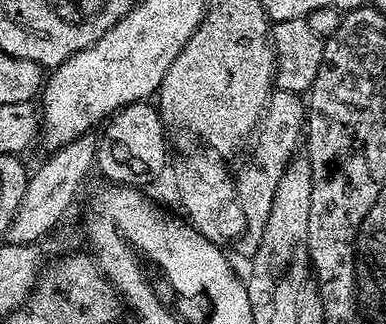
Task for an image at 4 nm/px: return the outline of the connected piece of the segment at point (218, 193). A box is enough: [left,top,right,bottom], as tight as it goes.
[177,148,245,244]

